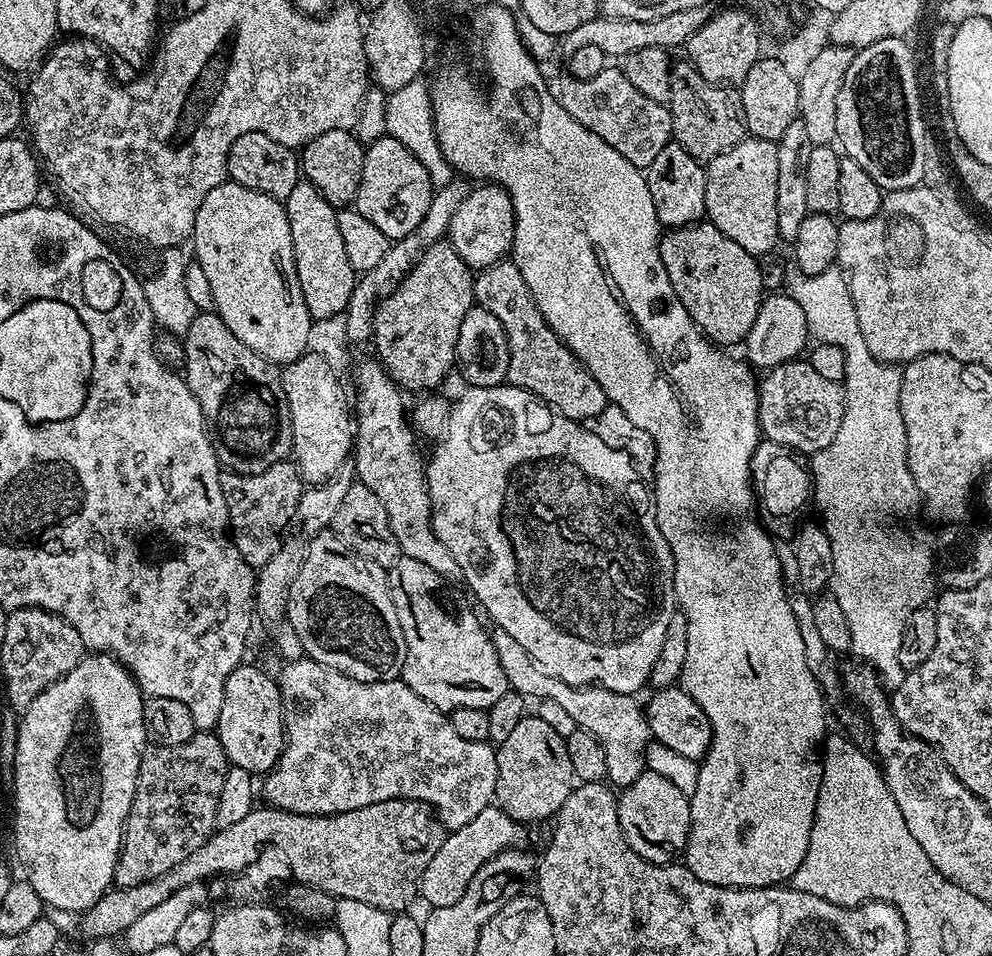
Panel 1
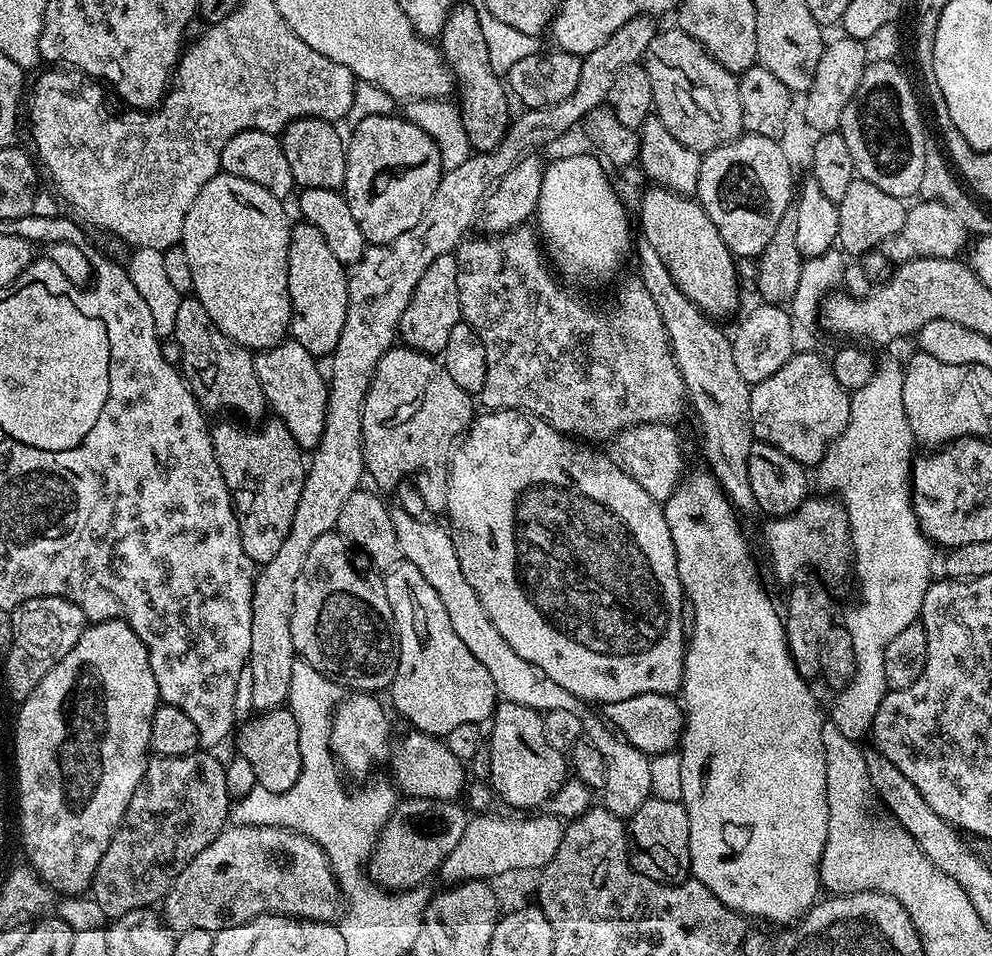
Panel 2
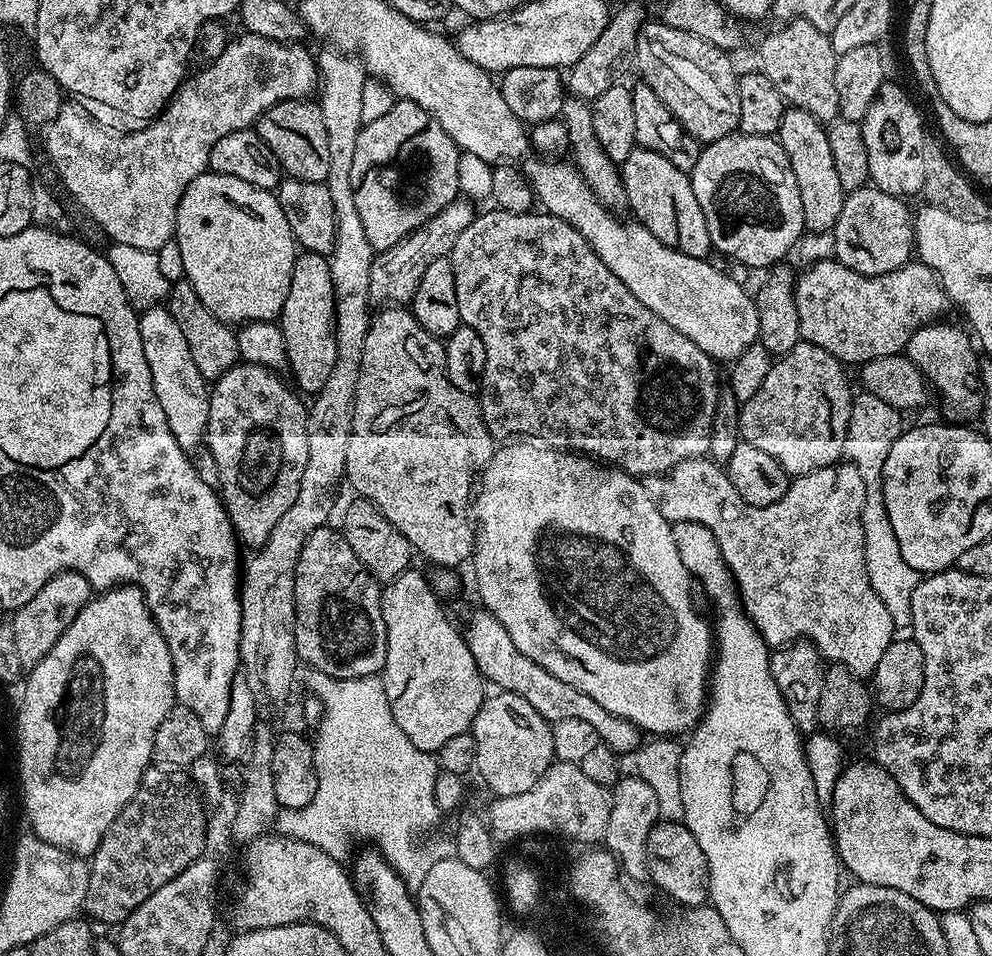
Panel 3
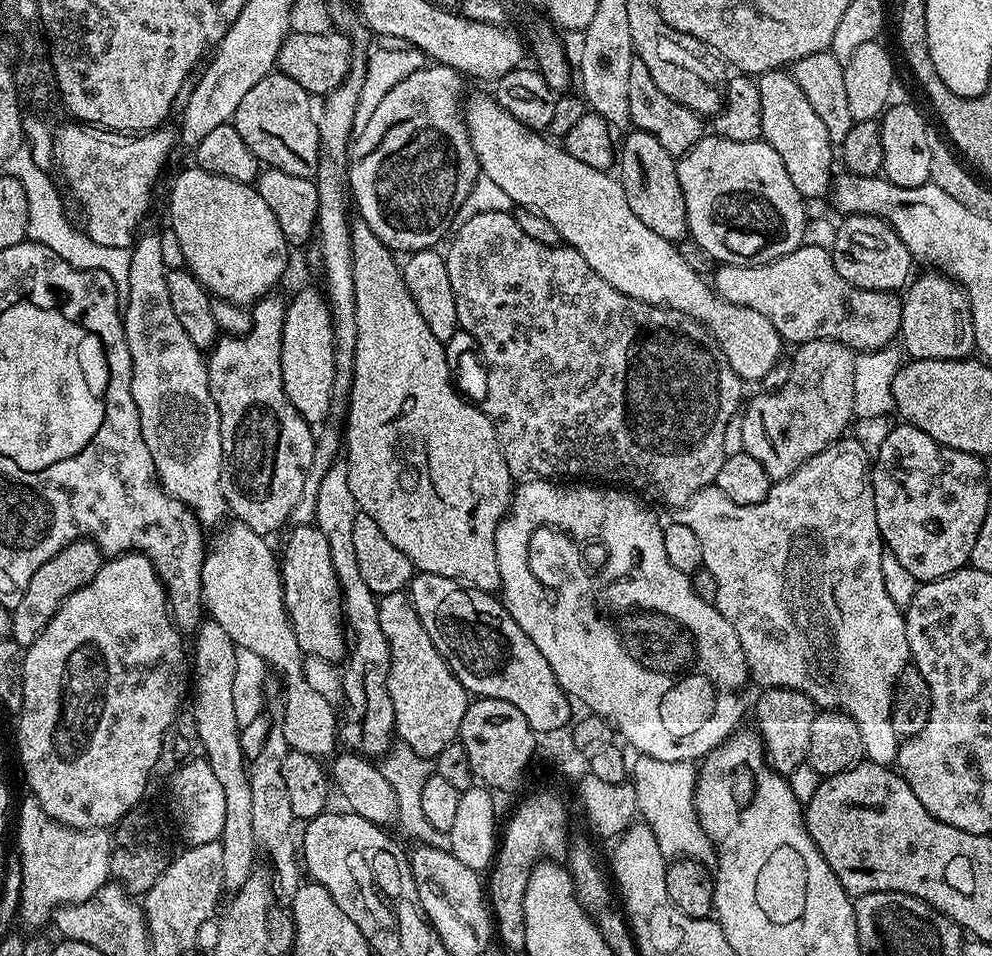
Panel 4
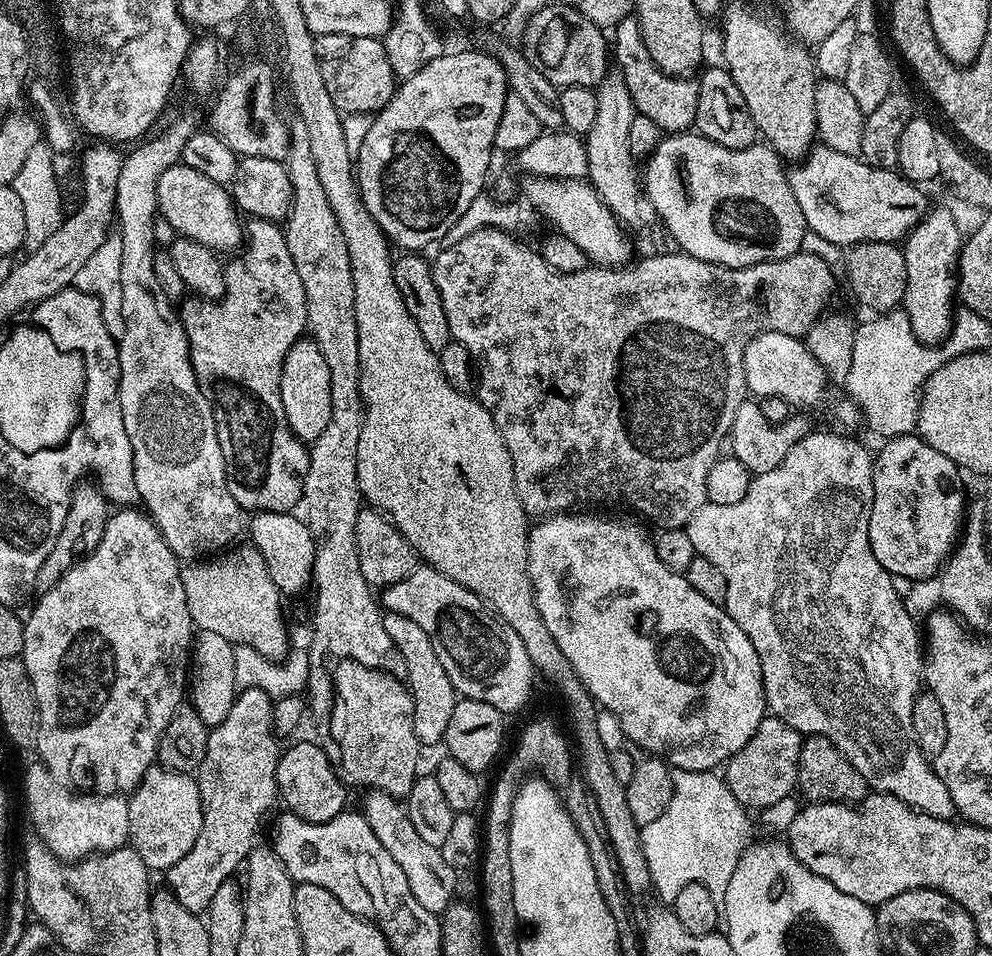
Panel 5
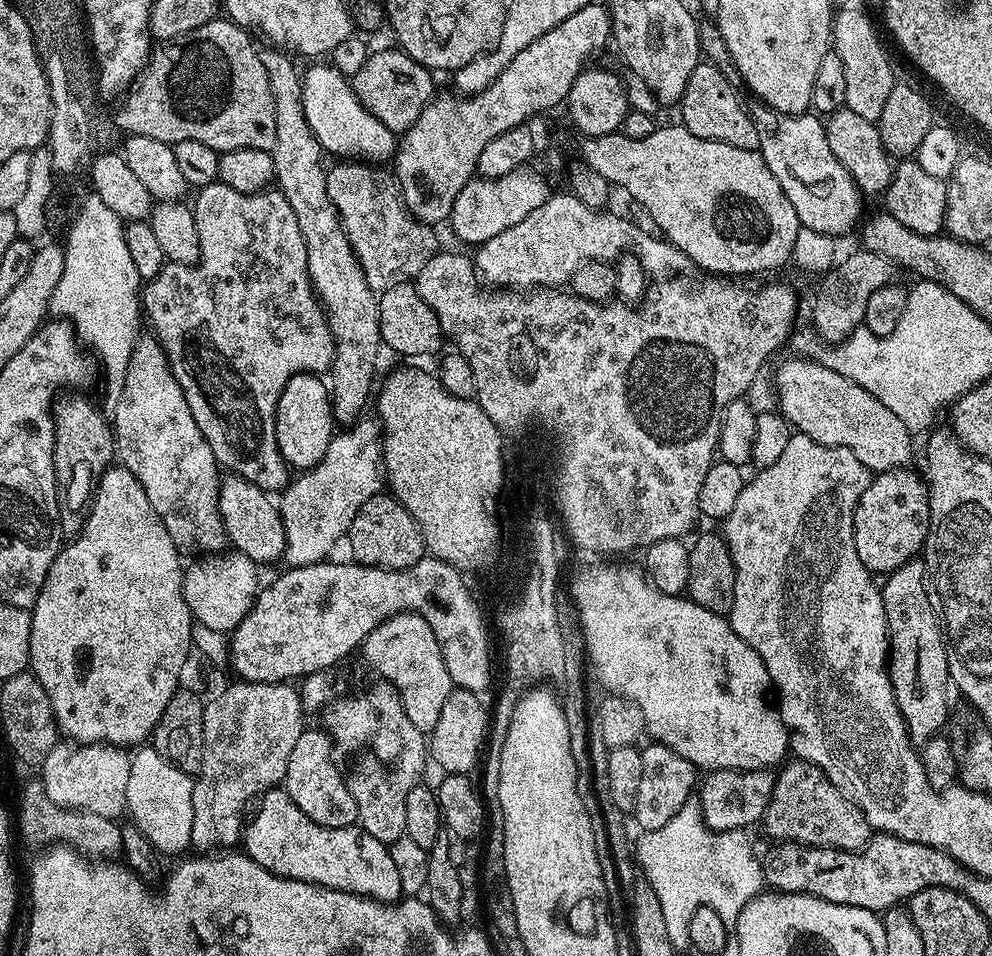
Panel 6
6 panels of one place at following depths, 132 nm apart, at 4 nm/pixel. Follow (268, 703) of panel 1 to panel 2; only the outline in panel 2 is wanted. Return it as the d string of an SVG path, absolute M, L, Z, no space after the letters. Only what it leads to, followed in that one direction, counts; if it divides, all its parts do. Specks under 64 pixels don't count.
M287 707L275 708L252 717L253 720L248 720L245 724L243 721L239 725L234 736L235 751L250 762L259 787L270 790L274 794L282 794L290 790L302 774L302 754L298 748L298 722Z

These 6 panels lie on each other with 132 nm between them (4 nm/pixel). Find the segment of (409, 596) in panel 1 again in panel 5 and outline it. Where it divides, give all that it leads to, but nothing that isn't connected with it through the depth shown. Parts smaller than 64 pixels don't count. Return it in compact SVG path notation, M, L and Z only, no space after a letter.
M388 612L384 618L386 634L390 634L390 642L398 646L398 654L402 654L402 662L406 662L408 689L412 692L414 702L414 726L416 737L421 745L439 745L446 734L446 725L450 723L450 714L454 710L458 693L446 678L446 670L442 670L442 662L438 662L438 654L434 654L434 646L430 646L430 638L426 638L426 630L418 626L418 622L410 622L402 614Z

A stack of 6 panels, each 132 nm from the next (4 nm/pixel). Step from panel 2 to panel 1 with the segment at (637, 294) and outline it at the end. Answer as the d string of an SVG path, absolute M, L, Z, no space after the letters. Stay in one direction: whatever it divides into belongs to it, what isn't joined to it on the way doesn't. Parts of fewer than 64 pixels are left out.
M505 258L499 264L483 269L475 277L474 300L479 307L488 308L490 314L494 314L494 318L498 318L498 322L502 322L502 330L508 339L507 383L513 384L515 388L534 393L549 408L571 420L588 422L603 410L606 401L598 382L594 382L594 378L584 367L583 362L572 355L570 349L556 337L554 330L550 330L550 326L542 318L538 306L532 301L532 295L518 270L518 266L512 263L511 259Z

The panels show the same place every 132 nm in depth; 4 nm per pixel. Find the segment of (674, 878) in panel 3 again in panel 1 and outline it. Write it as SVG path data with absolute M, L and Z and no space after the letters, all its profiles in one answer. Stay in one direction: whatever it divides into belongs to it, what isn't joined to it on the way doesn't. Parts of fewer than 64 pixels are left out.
M645 770L634 778L634 782L627 784L619 793L617 799L617 816L621 826L621 832L625 836L625 842L635 851L642 859L648 860L654 864L673 863L675 854L683 853L684 845L688 843L688 832L692 829L692 800L689 793L683 788L674 786L670 778L662 774L654 774Z

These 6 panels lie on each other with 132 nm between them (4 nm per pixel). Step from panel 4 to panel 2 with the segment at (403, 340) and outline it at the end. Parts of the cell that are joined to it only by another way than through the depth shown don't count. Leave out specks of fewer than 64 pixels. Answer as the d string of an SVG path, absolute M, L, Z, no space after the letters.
M393 346L378 362L362 410L364 467L384 488L392 488L403 476L413 476L424 504L432 512L443 513L448 506L448 473L452 453L468 431L473 419L473 397L445 370L435 355L407 346Z

